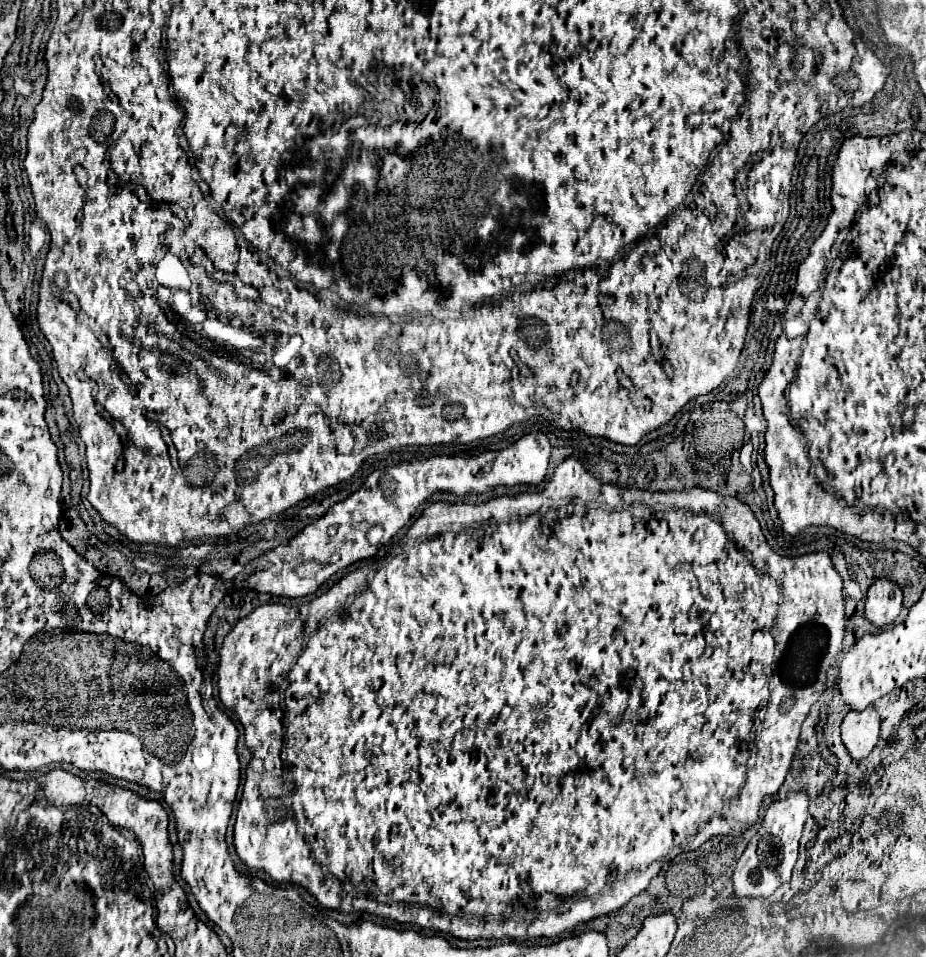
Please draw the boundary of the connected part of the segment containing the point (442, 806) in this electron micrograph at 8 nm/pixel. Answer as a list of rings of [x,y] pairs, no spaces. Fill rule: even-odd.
[[[568,457],[568,459],[564,459],[564,461],[562,461],[562,463],[560,463],[560,465],[558,465],[558,467],[556,467],[556,471],[554,471],[554,475],[552,475],[552,479],[550,479],[550,481],[548,481],[548,483],[546,483],[546,487],[544,487],[544,489],[542,489],[542,491],[538,491],[538,493],[520,493],[520,495],[512,495],[512,497],[510,497],[510,495],[504,495],[504,497],[494,497],[494,499],[490,499],[490,501],[486,501],[486,503],[482,503],[482,505],[466,505],[466,503],[432,503],[432,505],[428,505],[428,507],[426,507],[426,509],[424,509],[424,513],[422,513],[422,515],[420,515],[420,517],[418,517],[418,519],[416,519],[416,521],[414,521],[414,525],[412,525],[412,527],[410,527],[410,529],[408,529],[408,533],[406,533],[406,535],[408,535],[408,547],[402,547],[402,545],[400,545],[400,541],[392,541],[392,543],[390,543],[390,547],[388,547],[388,549],[386,549],[386,553],[388,553],[388,555],[384,555],[384,557],[382,557],[382,559],[380,559],[380,561],[374,561],[374,563],[368,563],[368,565],[362,565],[362,567],[358,567],[358,569],[354,569],[354,571],[350,571],[350,573],[348,573],[348,575],[346,575],[346,577],[342,577],[342,579],[340,579],[340,581],[338,581],[338,583],[334,583],[334,585],[332,585],[332,587],[330,587],[330,589],[328,589],[328,591],[326,591],[326,593],[322,593],[322,595],[320,595],[320,597],[316,597],[316,599],[312,599],[312,601],[310,601],[310,603],[308,603],[308,605],[304,605],[304,607],[288,607],[288,605],[280,605],[280,603],[266,603],[266,605],[260,605],[260,607],[256,607],[256,609],[254,609],[254,611],[252,611],[252,613],[250,613],[250,615],[248,615],[248,617],[244,617],[244,619],[240,619],[240,621],[238,621],[238,623],[236,623],[236,625],[234,625],[234,627],[232,627],[232,631],[230,631],[230,633],[228,633],[228,635],[226,635],[226,639],[224,639],[224,645],[222,645],[222,649],[220,649],[220,663],[218,663],[218,689],[220,689],[220,699],[222,699],[222,703],[224,703],[224,705],[226,705],[226,707],[230,707],[230,709],[232,709],[232,711],[234,711],[234,713],[236,713],[236,715],[238,715],[238,719],[240,719],[240,723],[242,723],[242,727],[244,727],[244,739],[246,739],[246,747],[248,747],[248,749],[250,749],[250,751],[252,751],[252,759],[250,759],[250,765],[248,765],[248,769],[246,769],[246,783],[244,783],[244,791],[242,791],[242,799],[240,799],[240,803],[238,803],[238,813],[236,813],[236,823],[234,823],[234,849],[236,849],[236,853],[238,853],[238,857],[240,857],[240,859],[242,859],[242,863],[244,863],[244,865],[246,865],[246,867],[248,867],[248,869],[250,869],[250,871],[262,871],[262,873],[266,873],[266,875],[268,875],[268,877],[272,877],[272,879],[274,879],[274,881],[276,881],[276,883],[294,883],[294,885],[300,885],[300,887],[304,887],[304,889],[306,889],[306,891],[308,891],[308,893],[312,893],[312,895],[314,895],[314,897],[316,897],[316,899],[318,899],[318,901],[320,901],[320,905],[322,905],[322,907],[328,907],[328,909],[338,909],[338,911],[344,911],[344,913],[356,913],[356,911],[368,911],[368,913],[374,913],[374,915],[382,915],[382,917],[392,917],[392,919],[394,919],[394,921],[398,921],[398,923],[414,923],[414,925],[420,925],[420,927],[426,927],[426,929],[434,929],[434,931],[440,931],[440,933],[450,933],[450,935],[454,935],[454,937],[458,937],[458,939],[478,939],[478,937],[482,937],[482,939],[504,939],[504,937],[510,937],[510,939],[522,939],[522,941],[524,941],[524,939],[534,939],[534,937],[558,937],[558,935],[560,935],[560,933],[564,933],[564,931],[572,931],[572,929],[574,929],[574,927],[576,927],[576,925],[580,925],[580,923],[586,923],[586,921],[590,921],[590,919],[594,919],[594,917],[600,917],[600,915],[608,915],[608,913],[614,913],[614,911],[618,911],[618,909],[620,909],[620,907],[622,907],[622,905],[626,905],[626,903],[628,903],[628,901],[630,901],[630,899],[632,899],[632,897],[636,897],[636,895],[638,895],[638,893],[640,893],[640,891],[644,891],[644,889],[646,889],[646,887],[648,887],[648,883],[650,883],[650,879],[652,879],[652,877],[654,877],[654,875],[658,875],[658,871],[660,871],[660,869],[662,869],[662,865],[664,865],[664,863],[666,863],[666,861],[670,861],[670,859],[674,859],[674,857],[676,857],[676,855],[680,855],[680,853],[684,853],[684,851],[694,851],[694,849],[698,849],[698,847],[700,847],[700,845],[702,845],[702,843],[706,843],[706,841],[708,841],[708,839],[710,839],[710,837],[714,837],[714,835],[742,835],[742,833],[744,833],[744,831],[748,831],[748,829],[750,829],[750,827],[752,827],[752,825],[754,825],[754,823],[756,823],[756,819],[758,819],[758,809],[760,809],[760,803],[762,803],[762,801],[764,801],[764,797],[766,797],[766,795],[776,795],[776,791],[778,791],[778,789],[780,789],[780,785],[782,785],[782,781],[784,781],[784,777],[786,777],[786,773],[788,773],[788,767],[790,767],[790,761],[792,761],[792,757],[794,757],[794,753],[796,753],[796,745],[798,745],[798,735],[800,735],[800,725],[802,725],[802,721],[804,721],[804,717],[806,717],[806,715],[808,715],[808,711],[810,711],[810,707],[812,707],[812,705],[814,705],[814,703],[816,703],[816,699],[818,699],[818,697],[820,697],[820,693],[822,693],[822,687],[824,687],[824,683],[826,683],[826,675],[828,675],[828,671],[830,671],[830,669],[832,669],[832,667],[834,667],[834,665],[836,665],[836,659],[838,659],[838,655],[840,655],[840,651],[842,651],[842,639],[844,639],[844,595],[842,595],[842,577],[840,577],[840,575],[838,575],[838,571],[836,571],[836,569],[834,569],[834,563],[832,563],[832,559],[830,559],[830,555],[828,555],[828,553],[806,553],[806,555],[800,555],[800,557],[782,557],[782,555],[776,555],[776,553],[774,553],[774,551],[772,551],[772,547],[770,547],[770,545],[768,545],[768,543],[766,543],[766,537],[764,537],[764,533],[762,533],[762,531],[760,531],[760,525],[758,525],[758,521],[756,521],[756,517],[754,517],[754,513],[752,513],[752,509],[750,509],[750,507],[748,507],[748,505],[746,505],[746,503],[742,503],[742,501],[738,501],[738,499],[736,499],[736,497],[724,497],[724,495],[718,495],[718,493],[714,493],[714,491],[708,491],[708,489],[702,489],[702,487],[694,487],[694,489],[690,489],[690,491],[682,491],[682,493],[678,493],[678,491],[668,491],[668,493],[652,493],[652,491],[640,491],[640,489],[624,489],[624,487],[618,487],[618,485],[608,485],[608,483],[600,483],[600,481],[598,481],[598,479],[596,479],[596,477],[594,477],[594,475],[592,475],[592,473],[588,473],[588,471],[586,471],[586,469],[584,469],[584,467],[582,467],[582,465],[580,465],[580,461],[576,461],[576,459],[574,459],[574,457]],[[594,491],[620,491],[620,501],[628,501],[628,507],[622,507],[622,509],[608,509],[608,507],[606,507],[606,505],[602,505],[602,503],[600,503],[600,505],[598,505],[598,503],[590,503],[590,501],[598,501],[598,499],[596,499],[596,493],[594,493]],[[630,511],[674,511],[674,515],[646,515],[646,519],[642,519],[642,515],[630,515]],[[282,689],[284,689],[284,693],[283,693],[283,700],[284,700],[284,704],[285,704],[285,707],[286,707],[286,710],[285,710],[285,720],[286,720],[286,767],[288,767],[288,779],[290,779],[290,783],[288,783],[288,791],[289,791],[289,795],[290,795],[290,797],[291,797],[291,798],[292,798],[292,805],[291,805],[291,810],[292,810],[292,811],[290,811],[290,803],[288,803],[288,799],[286,799],[286,797],[284,797],[284,781],[282,781],[282,759],[280,759],[280,749],[282,749],[282,733],[284,733],[284,709],[282,709]],[[318,852],[319,852],[319,853],[321,853],[321,852],[322,852],[322,853],[324,853],[324,861],[325,861],[325,858],[326,858],[326,863],[317,863],[317,861],[315,861],[315,854],[316,854],[316,853],[318,853]]]

